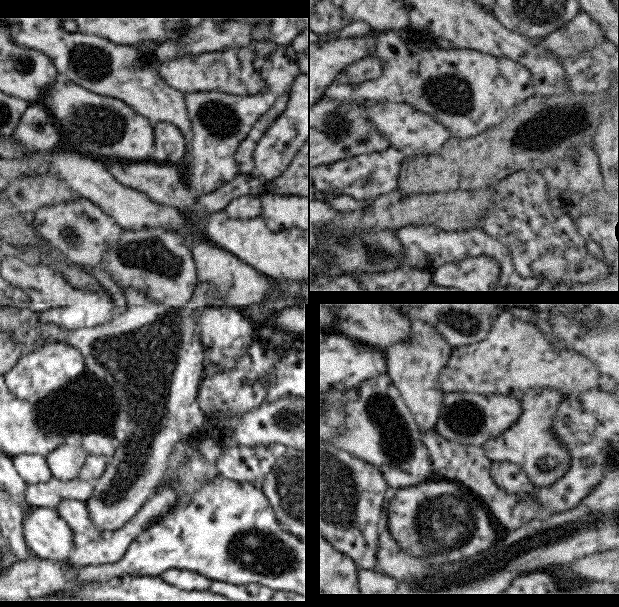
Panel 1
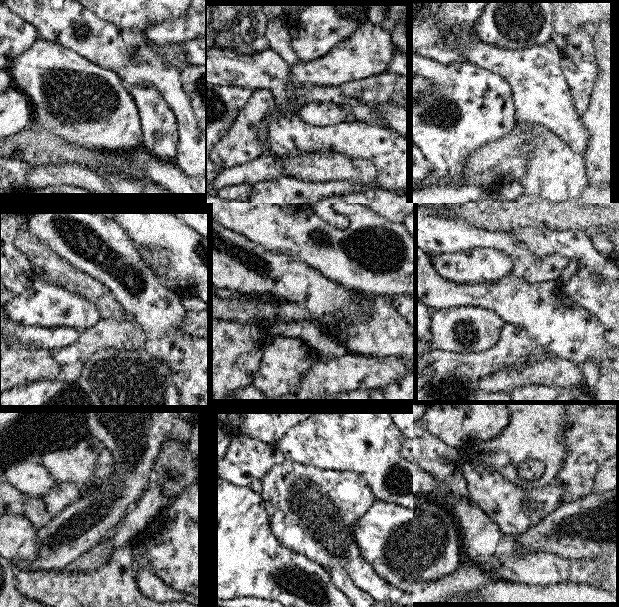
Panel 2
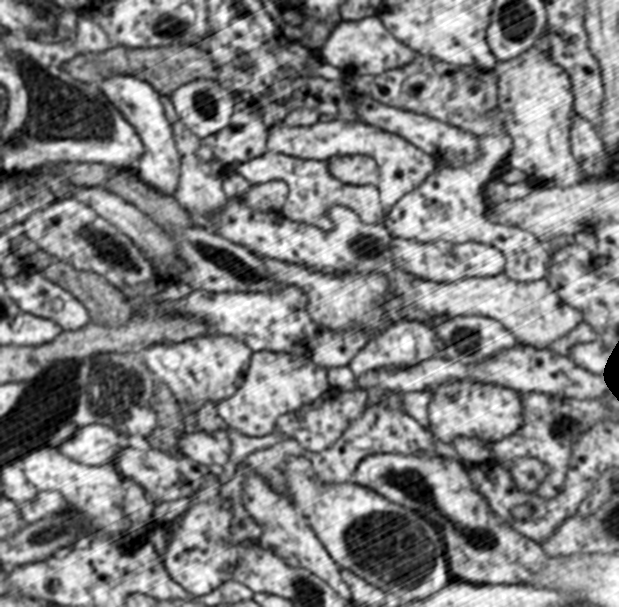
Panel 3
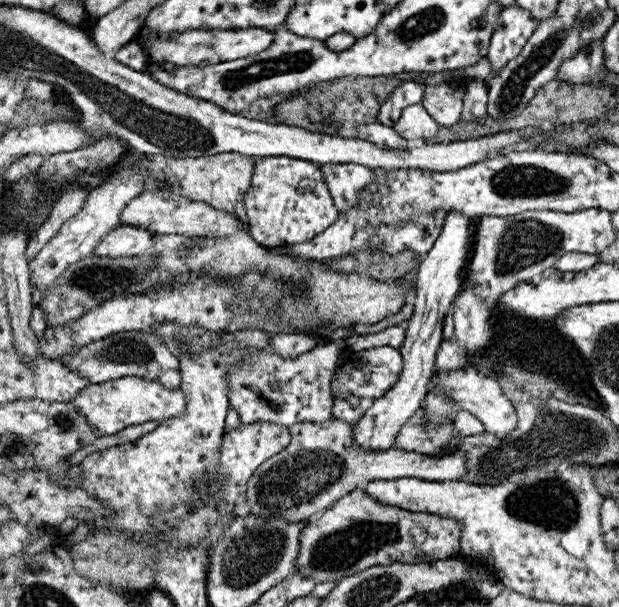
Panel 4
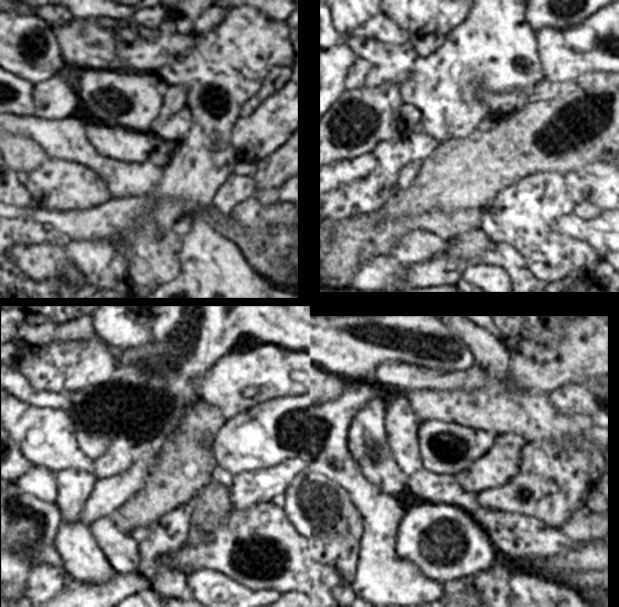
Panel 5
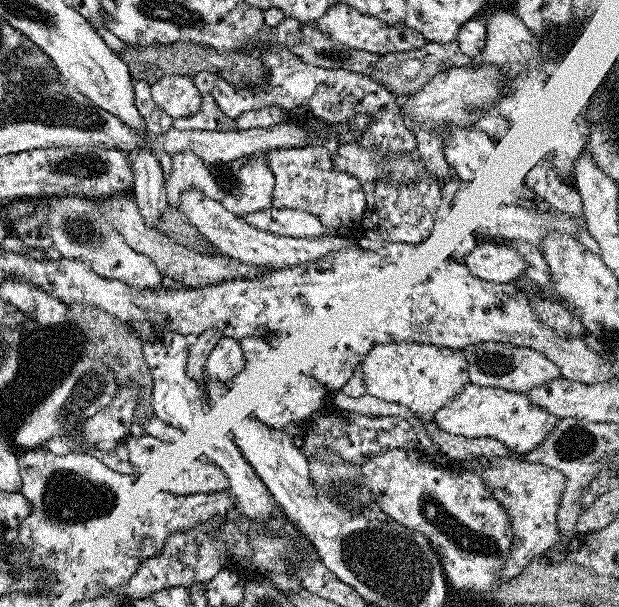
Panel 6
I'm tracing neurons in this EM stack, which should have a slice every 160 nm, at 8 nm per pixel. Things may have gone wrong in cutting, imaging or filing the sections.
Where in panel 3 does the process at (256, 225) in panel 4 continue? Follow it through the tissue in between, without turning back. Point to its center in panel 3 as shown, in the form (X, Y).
(311, 191)

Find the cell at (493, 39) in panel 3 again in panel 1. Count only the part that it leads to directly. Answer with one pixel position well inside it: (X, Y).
(537, 4)

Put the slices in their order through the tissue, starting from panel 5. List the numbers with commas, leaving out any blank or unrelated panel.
5, 1, 2, 3, 6, 4

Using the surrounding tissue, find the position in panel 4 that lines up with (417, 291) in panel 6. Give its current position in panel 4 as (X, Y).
(210, 282)

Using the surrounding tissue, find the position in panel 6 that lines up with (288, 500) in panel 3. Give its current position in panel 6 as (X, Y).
(300, 512)

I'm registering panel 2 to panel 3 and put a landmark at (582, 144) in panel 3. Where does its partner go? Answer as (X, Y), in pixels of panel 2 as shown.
(572, 146)

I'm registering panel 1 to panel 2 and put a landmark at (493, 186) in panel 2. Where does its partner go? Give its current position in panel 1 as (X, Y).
(501, 171)

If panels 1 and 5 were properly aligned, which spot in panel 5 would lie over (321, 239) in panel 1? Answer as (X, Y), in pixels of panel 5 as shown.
(333, 240)

